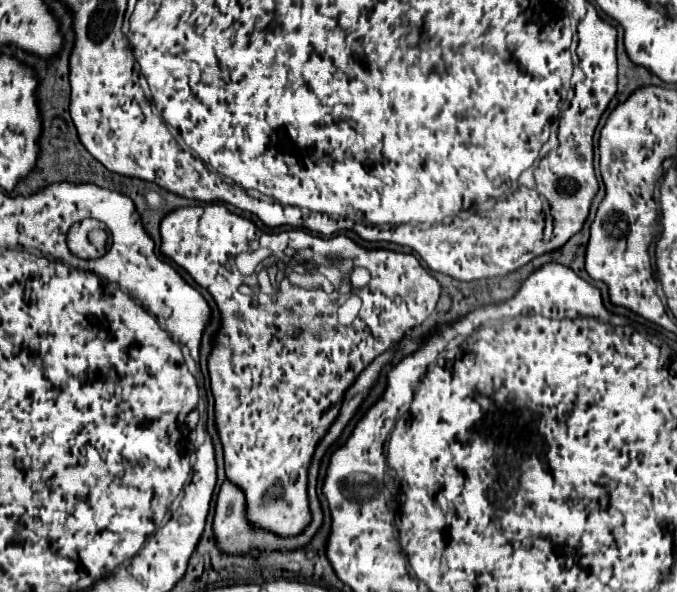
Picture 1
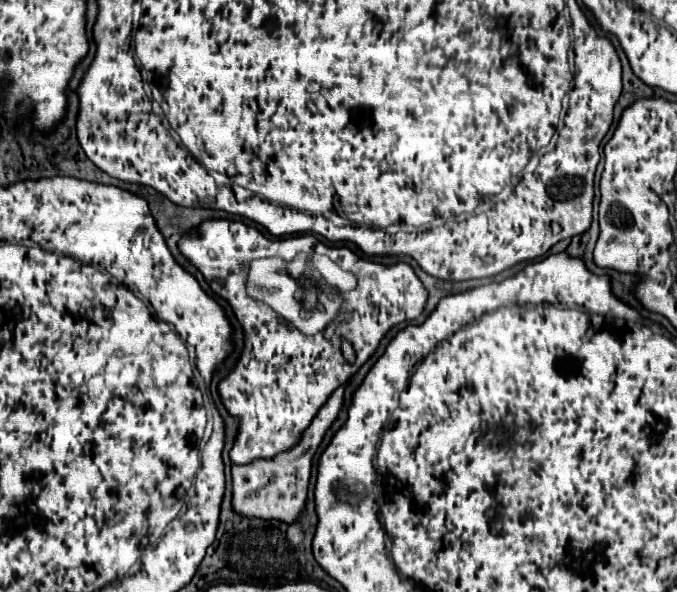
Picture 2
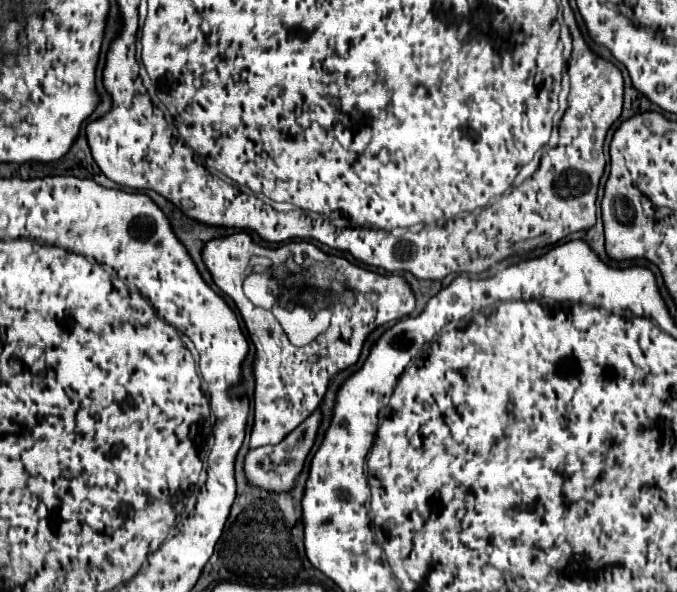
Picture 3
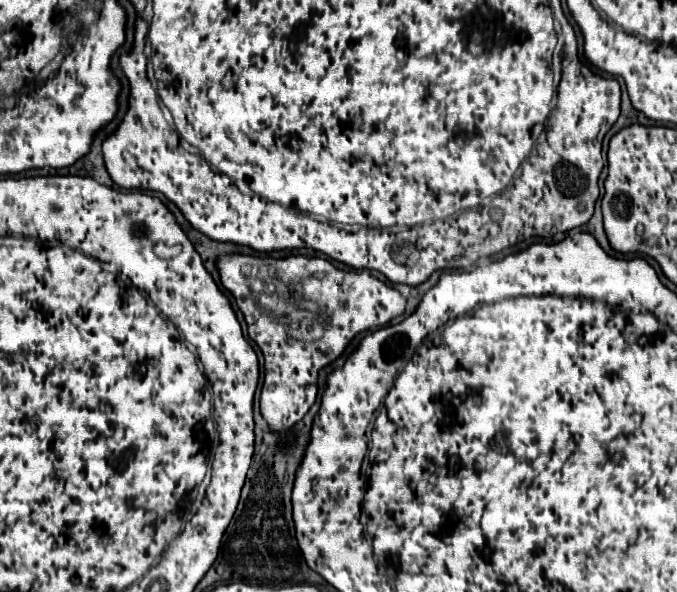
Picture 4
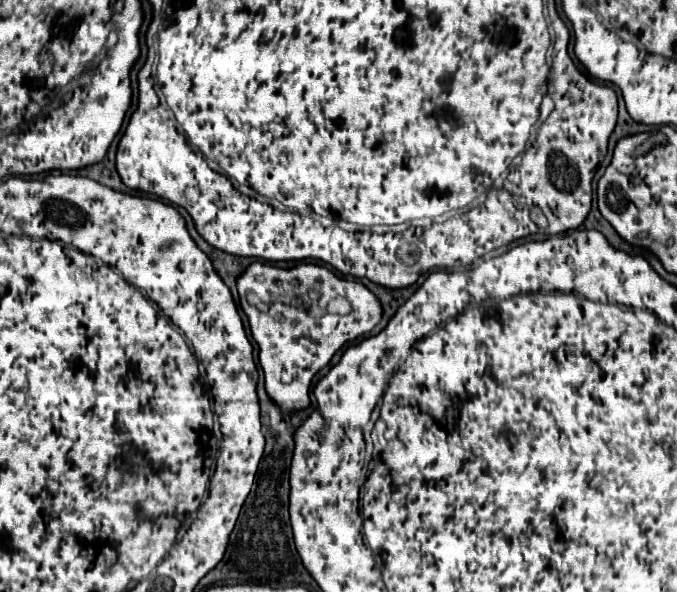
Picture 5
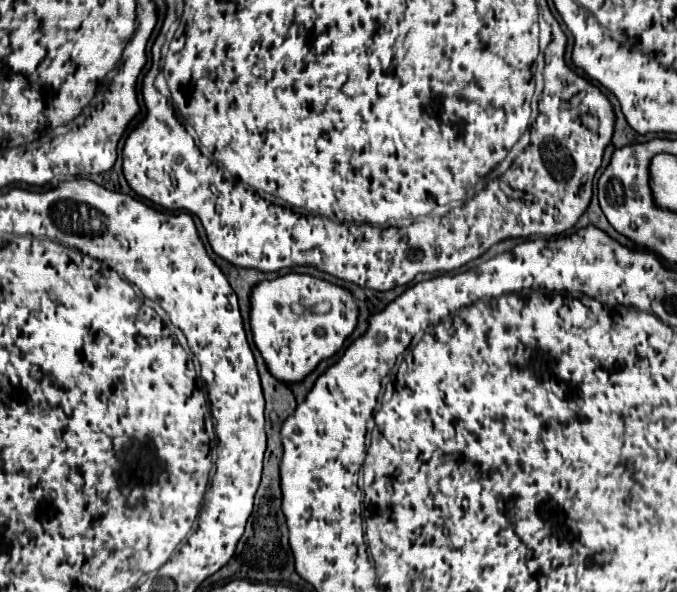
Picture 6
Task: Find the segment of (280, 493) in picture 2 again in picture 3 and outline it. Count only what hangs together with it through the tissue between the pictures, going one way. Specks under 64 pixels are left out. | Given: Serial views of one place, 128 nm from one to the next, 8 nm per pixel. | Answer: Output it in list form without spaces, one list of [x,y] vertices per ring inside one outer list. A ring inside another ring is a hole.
[[[318,408],[312,412],[312,416],[308,416],[308,420],[304,420],[304,424],[300,424],[296,430],[292,430],[280,444],[250,450],[244,456],[244,474],[246,474],[248,484],[254,488],[268,490],[268,492],[290,492],[296,484],[296,478],[300,476],[300,472],[304,468],[308,452],[314,446],[320,422],[322,422],[322,410]]]

